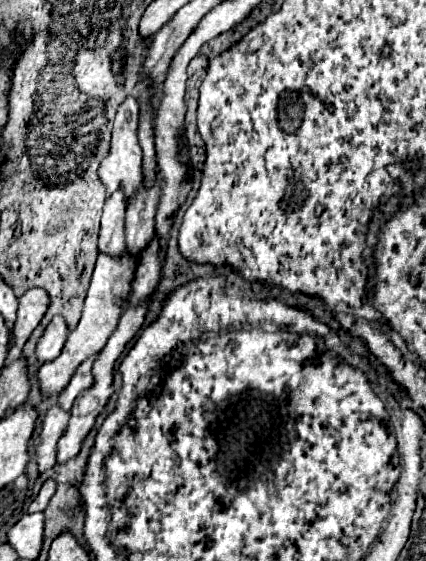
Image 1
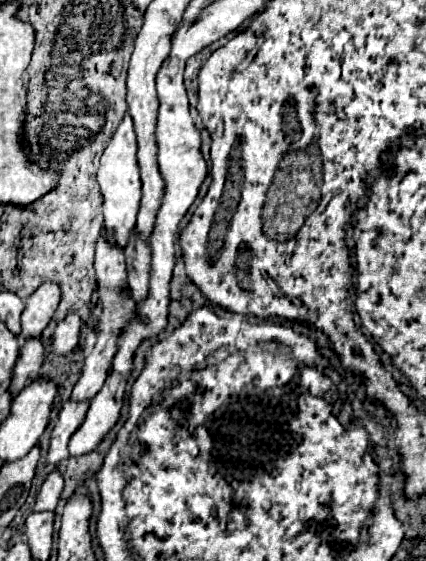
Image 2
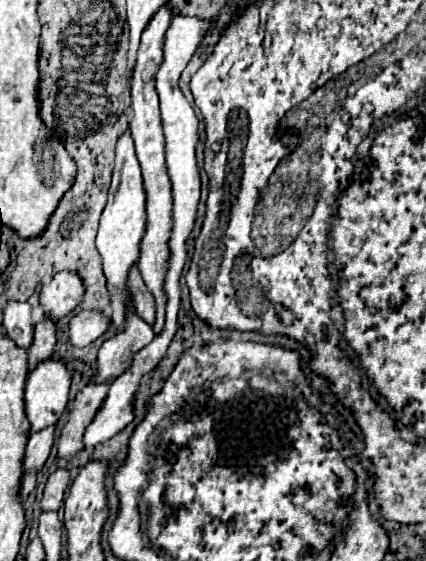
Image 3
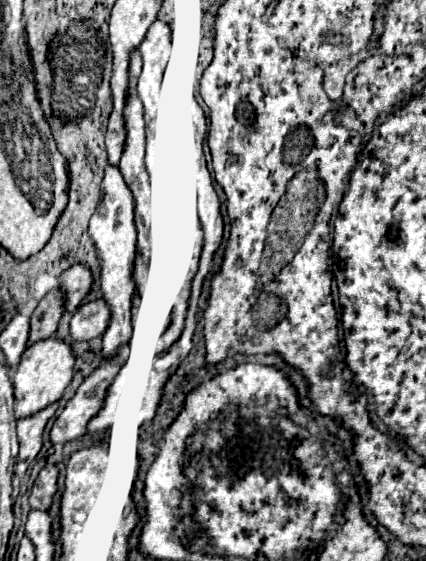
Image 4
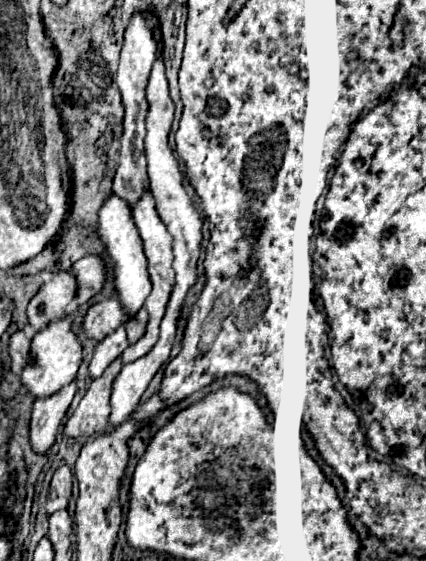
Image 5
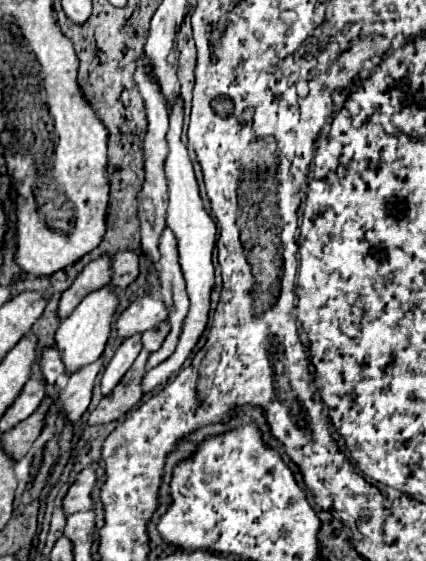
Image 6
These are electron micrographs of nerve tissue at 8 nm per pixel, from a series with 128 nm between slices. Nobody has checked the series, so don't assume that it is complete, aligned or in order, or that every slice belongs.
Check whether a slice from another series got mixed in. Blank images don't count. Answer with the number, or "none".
none

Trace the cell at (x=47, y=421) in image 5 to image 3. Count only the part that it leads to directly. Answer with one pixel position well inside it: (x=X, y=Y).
(x=39, y=446)

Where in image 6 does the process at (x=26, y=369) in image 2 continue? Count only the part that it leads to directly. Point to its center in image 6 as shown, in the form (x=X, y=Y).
(x=95, y=276)

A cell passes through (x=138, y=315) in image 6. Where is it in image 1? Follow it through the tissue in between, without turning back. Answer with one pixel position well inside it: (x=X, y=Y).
(x=52, y=343)

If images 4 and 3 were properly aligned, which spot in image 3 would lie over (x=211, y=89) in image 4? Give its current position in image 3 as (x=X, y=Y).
(x=198, y=87)

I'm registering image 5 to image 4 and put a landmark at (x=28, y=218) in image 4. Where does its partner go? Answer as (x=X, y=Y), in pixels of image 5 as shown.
(x=14, y=220)

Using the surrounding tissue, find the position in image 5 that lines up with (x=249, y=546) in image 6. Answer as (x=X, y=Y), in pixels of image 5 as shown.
(x=231, y=547)

